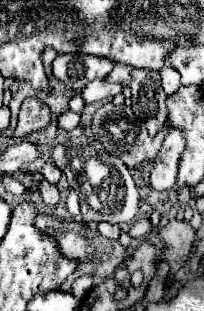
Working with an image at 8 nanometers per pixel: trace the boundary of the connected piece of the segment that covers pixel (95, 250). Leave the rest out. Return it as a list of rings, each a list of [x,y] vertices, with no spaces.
[[[63,224],[63,228],[57,228],[53,230],[53,236],[55,240],[59,242],[59,248],[63,250],[63,254],[67,254],[67,258],[79,258],[79,270],[75,270],[75,274],[71,274],[71,278],[61,286],[61,290],[69,290],[73,286],[73,282],[79,278],[79,276],[85,276],[85,274],[91,274],[91,276],[103,276],[103,278],[111,278],[113,272],[125,264],[125,256],[127,256],[127,248],[119,242],[119,240],[107,240],[103,238],[97,230],[91,230],[87,226],[69,226]]]

